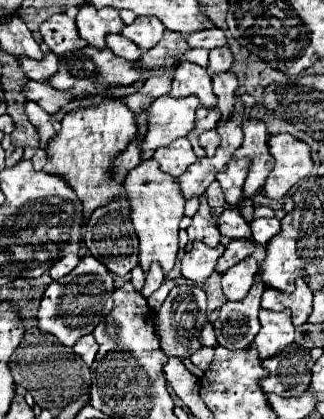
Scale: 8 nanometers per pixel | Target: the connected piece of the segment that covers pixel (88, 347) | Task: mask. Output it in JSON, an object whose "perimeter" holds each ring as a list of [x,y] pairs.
{"perimeter":[[[85,335],[85,339],[79,339],[73,347],[73,351],[77,351],[77,355],[81,355],[81,359],[91,367],[95,353],[97,353],[97,343],[93,339],[93,335]]]}

